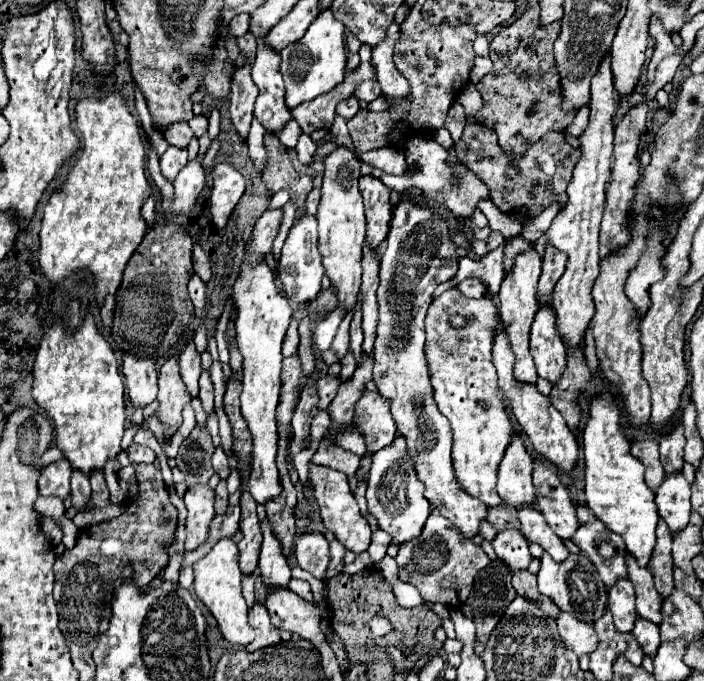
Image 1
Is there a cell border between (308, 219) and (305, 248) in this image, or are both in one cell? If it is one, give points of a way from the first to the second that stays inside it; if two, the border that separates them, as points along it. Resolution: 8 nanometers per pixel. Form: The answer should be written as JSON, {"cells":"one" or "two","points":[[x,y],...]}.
{"cells":"one","points":[[299,243]]}

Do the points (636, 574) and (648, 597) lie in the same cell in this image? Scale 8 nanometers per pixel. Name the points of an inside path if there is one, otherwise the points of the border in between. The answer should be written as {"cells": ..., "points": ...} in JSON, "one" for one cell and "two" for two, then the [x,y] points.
{"cells":"one","points":[[643,586]]}

